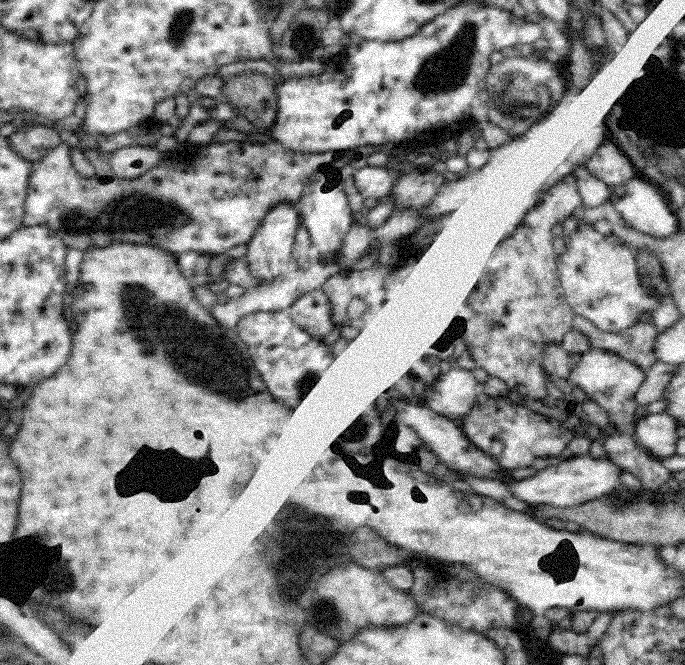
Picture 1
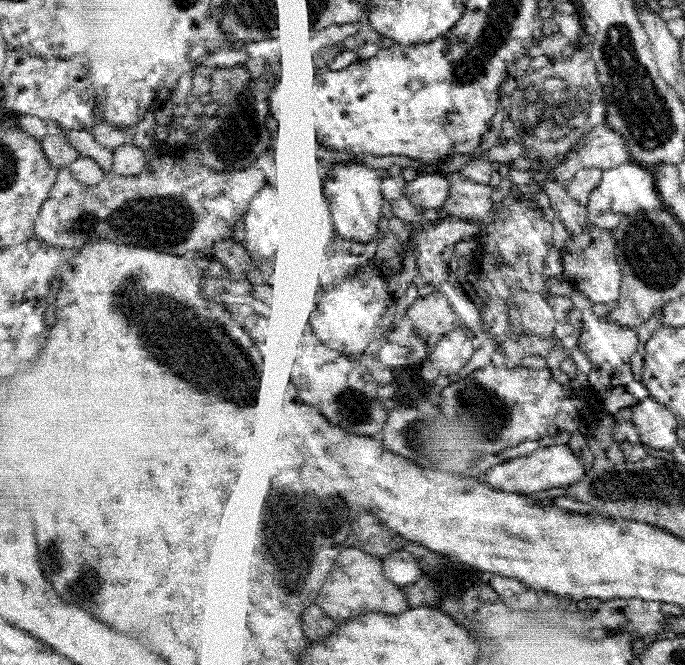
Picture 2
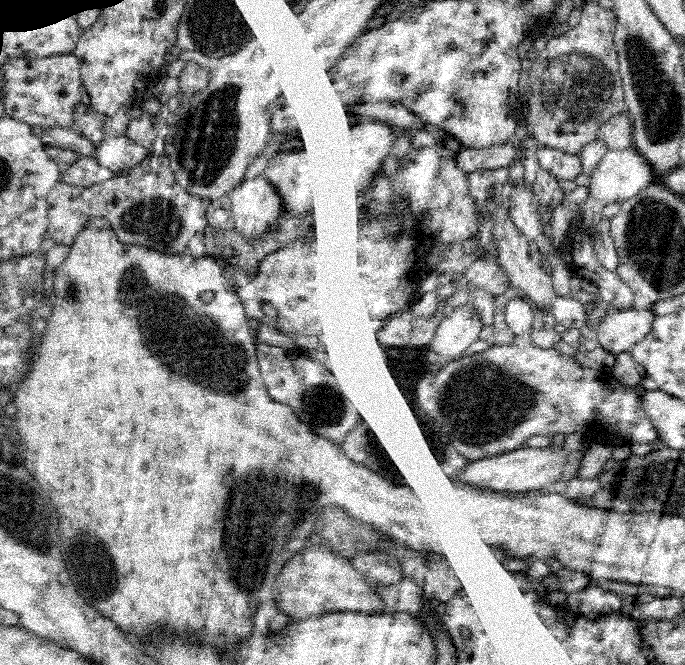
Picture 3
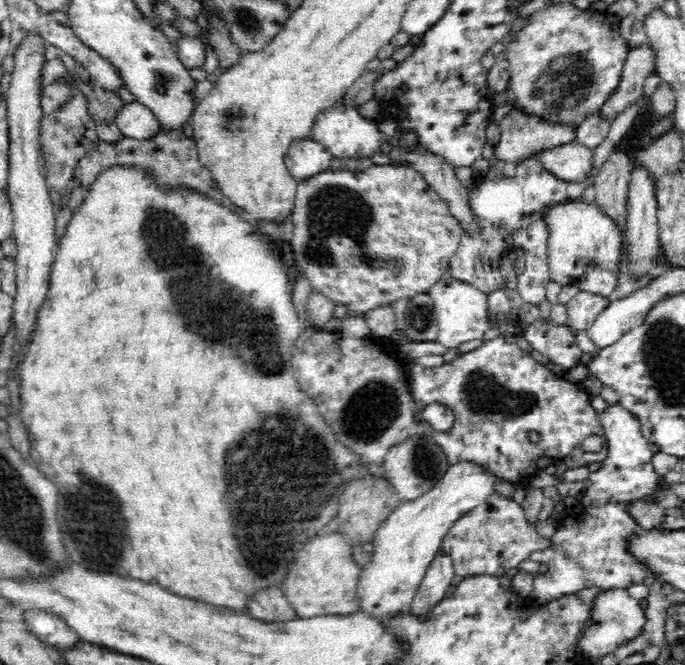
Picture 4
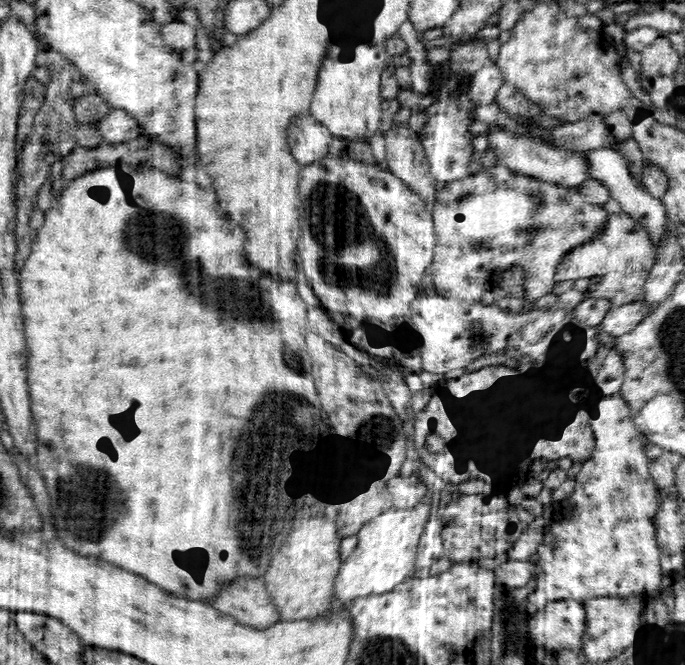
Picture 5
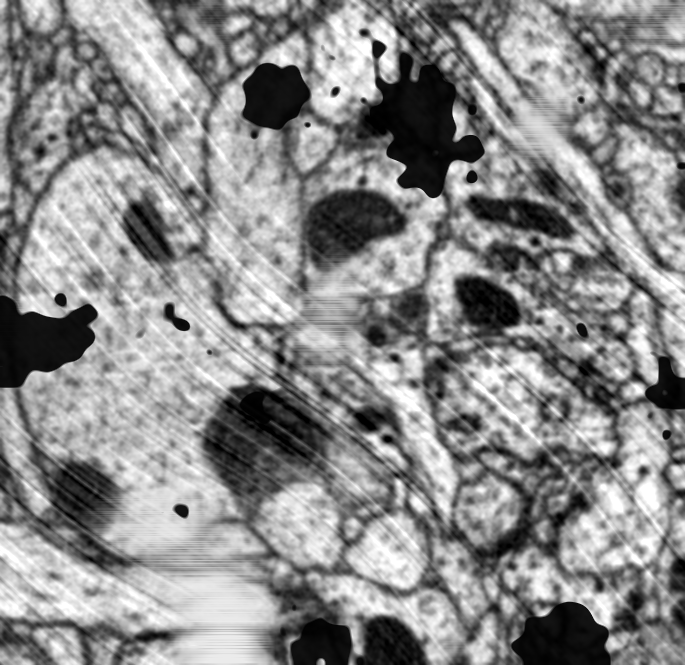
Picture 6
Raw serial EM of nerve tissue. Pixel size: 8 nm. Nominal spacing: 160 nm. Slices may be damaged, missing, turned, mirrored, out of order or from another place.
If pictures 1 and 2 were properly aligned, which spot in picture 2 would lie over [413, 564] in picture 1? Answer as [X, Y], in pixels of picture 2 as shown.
[413, 555]

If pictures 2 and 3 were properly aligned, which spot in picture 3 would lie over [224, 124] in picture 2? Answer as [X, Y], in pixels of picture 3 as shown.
[201, 134]

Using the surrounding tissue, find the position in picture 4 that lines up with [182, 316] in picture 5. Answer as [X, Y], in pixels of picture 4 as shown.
[175, 313]

